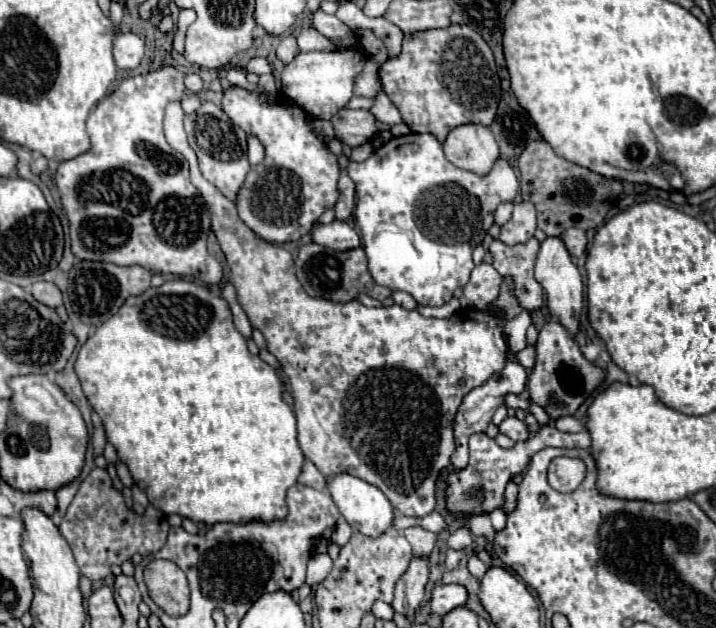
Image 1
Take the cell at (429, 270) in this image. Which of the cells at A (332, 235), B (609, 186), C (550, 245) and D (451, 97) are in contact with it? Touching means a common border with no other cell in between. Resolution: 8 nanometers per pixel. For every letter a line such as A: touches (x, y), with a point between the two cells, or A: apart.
A: touches (358, 233)
B: touches (519, 181)
C: apart
D: touches (430, 133)

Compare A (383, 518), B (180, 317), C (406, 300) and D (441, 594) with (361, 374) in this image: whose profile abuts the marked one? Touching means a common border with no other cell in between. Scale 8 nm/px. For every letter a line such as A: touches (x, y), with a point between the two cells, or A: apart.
A: touches (364, 481)
B: touches (297, 435)
C: touches (402, 306)
D: apart

